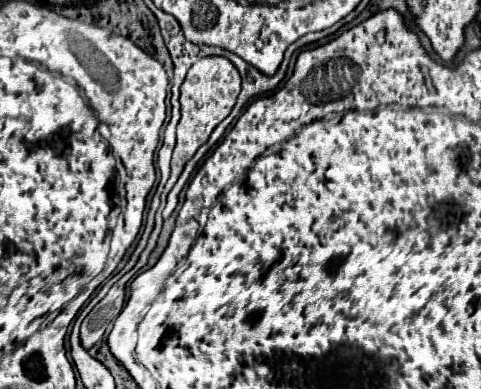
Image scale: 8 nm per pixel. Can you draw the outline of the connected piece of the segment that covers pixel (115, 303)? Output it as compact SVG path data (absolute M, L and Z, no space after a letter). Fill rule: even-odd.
M147 247L147 249L141 253L137 265L135 265L129 273L125 273L125 275L109 289L109 293L101 299L101 303L97 303L97 305L91 309L91 313L87 315L87 319L83 321L83 325L81 325L81 343L83 343L85 349L91 349L91 347L103 337L107 325L121 313L121 309L123 309L123 305L125 305L125 283L145 265L145 259L147 259L147 253L149 253L149 251L151 251L151 247Z

